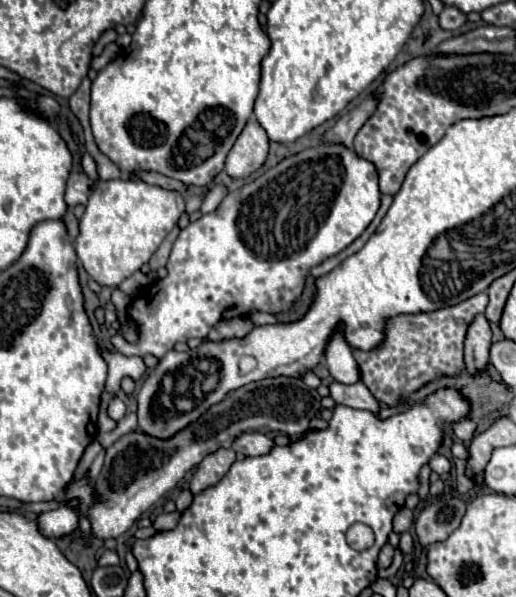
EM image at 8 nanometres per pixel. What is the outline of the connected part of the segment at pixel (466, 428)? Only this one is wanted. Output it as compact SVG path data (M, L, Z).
M470 419L461 421L461 425L458 424L453 428L455 435L459 439L461 439L464 443L471 442L475 430L476 430L476 424Z

